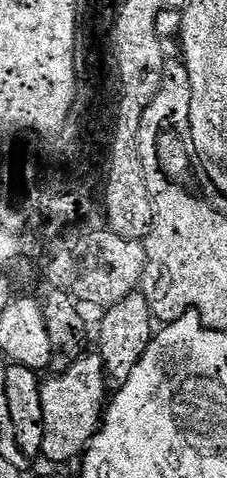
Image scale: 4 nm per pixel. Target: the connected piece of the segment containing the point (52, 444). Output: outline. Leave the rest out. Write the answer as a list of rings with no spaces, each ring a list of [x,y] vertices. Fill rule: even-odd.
[[[88,352],[73,368],[48,379],[41,388],[41,412],[45,416],[42,457],[51,462],[71,462],[76,457],[76,461],[99,431],[109,401],[109,375],[103,366],[103,357],[97,352]]]

